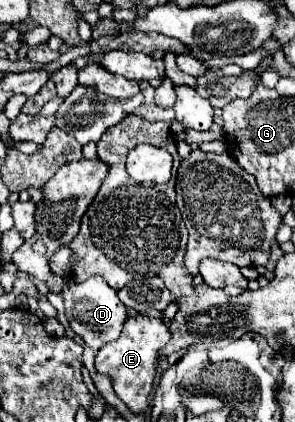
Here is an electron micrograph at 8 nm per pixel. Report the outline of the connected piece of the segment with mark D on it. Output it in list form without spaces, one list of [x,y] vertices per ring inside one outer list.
[[[90,277],[84,283],[66,281],[62,287],[62,297],[66,303],[66,317],[70,321],[72,331],[82,337],[82,341],[94,349],[100,351],[106,343],[118,339],[124,321],[128,319],[124,303],[118,299],[116,291],[108,287],[108,283],[102,277]]]

